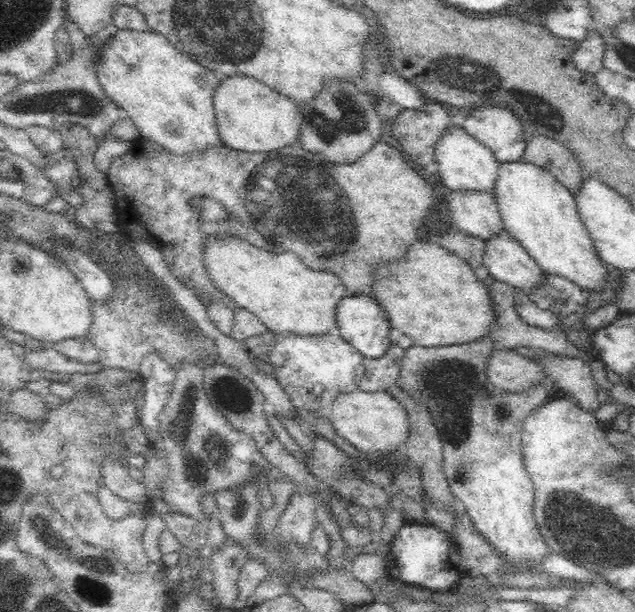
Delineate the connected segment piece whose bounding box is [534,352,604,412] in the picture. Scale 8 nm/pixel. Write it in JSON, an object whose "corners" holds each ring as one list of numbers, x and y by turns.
{"corners":[[544,352,544,356,534,358,534,362,542,366,546,376,556,386,574,394,576,402,580,402,578,408,582,408,586,412,596,412,600,406,604,406,596,400,598,386,596,386,596,380,592,376,592,370,586,360,564,358,564,356,556,356,552,352]]}

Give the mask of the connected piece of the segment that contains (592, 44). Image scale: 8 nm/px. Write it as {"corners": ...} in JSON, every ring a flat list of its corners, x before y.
{"corners":[[590,30,588,38,580,42,572,58,582,72,596,74,598,70,604,70,604,36,598,30]]}

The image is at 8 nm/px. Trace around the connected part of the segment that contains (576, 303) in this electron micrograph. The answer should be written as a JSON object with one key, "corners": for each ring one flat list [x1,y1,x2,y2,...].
{"corners":[[544,274,544,280,538,288,530,290,530,300,542,310,554,312,558,318,570,314,584,314,588,308,588,294,578,284,570,282,564,276]]}

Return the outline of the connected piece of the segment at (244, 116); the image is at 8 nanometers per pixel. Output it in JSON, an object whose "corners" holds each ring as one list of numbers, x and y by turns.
{"corners":[[232,74,222,78,214,92,214,110,220,140,232,150,276,152,288,144,300,144,298,136,304,118,298,110,298,104,282,92,268,88,254,76]]}

